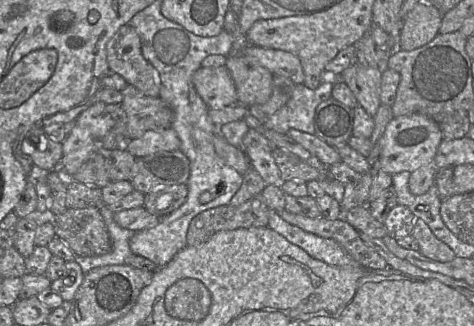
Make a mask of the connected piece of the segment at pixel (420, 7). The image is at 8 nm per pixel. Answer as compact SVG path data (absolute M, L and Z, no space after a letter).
M418 2L404 19L399 35L400 49L412 51L432 41L439 34L442 15L430 3Z

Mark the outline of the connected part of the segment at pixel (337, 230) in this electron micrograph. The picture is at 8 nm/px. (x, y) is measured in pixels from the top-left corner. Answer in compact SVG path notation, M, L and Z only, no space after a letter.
M286 210L277 212L287 223L305 232L336 241L361 267L369 270L384 270L387 262L361 239L360 233L343 217L336 220L310 219Z

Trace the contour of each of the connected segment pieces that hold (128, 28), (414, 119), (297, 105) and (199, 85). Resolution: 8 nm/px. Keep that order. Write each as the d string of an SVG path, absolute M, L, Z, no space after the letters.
M125 24L106 45L109 69L122 76L143 94L159 97L159 83L154 67L144 58L141 39L133 26Z
M411 114L393 118L381 139L379 162L385 172L394 175L413 171L433 164L437 149L443 141L442 133L435 121L422 114Z
M322 82L315 90L303 84L294 87L286 105L270 116L262 125L269 130L286 134L295 129L314 135L314 113L318 105L331 97L333 84Z
M226 66L200 67L193 75L193 85L209 109L222 109L237 102L237 91Z

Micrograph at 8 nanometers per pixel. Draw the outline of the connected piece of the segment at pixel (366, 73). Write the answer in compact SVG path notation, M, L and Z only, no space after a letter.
M353 63L340 75L342 81L353 92L358 104L371 117L374 117L381 105L381 70Z

